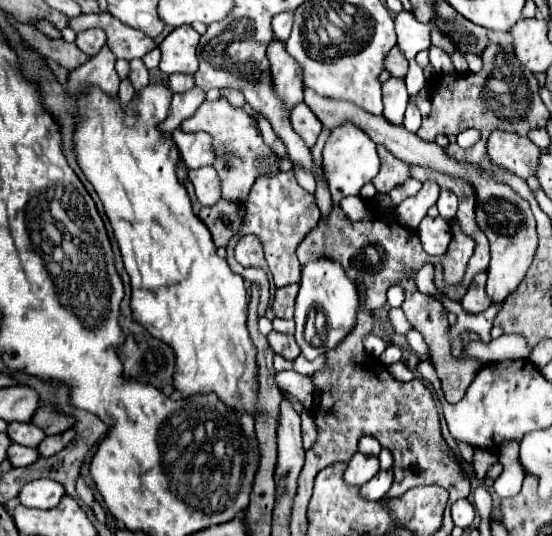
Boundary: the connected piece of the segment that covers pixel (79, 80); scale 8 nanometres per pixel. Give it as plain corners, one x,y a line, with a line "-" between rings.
103,46
103,50
89,58
83,66
69,72
67,77
68,92
73,99
76,99
84,86
99,86
109,96
117,98
119,90
119,76
115,72
115,54
109,50
109,46

